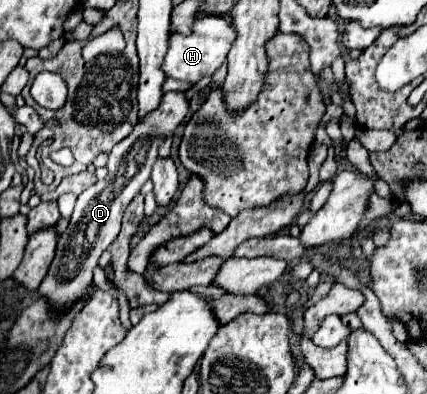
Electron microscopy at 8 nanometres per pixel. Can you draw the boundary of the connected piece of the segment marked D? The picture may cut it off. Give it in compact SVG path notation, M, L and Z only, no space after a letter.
M177 92L165 94L161 106L155 112L151 112L147 118L143 118L133 128L133 132L111 150L107 162L109 174L105 176L105 180L95 182L91 188L79 194L69 228L59 236L55 258L49 266L47 276L39 286L39 294L47 298L49 308L55 314L65 312L69 306L73 306L73 302L79 302L81 298L87 296L87 288L93 284L93 270L101 254L113 244L113 240L121 230L121 216L125 208L129 206L133 196L139 194L141 186L151 176L151 168L157 160L157 148L163 140L161 136L173 132L183 122L187 110L189 110L189 102L185 100L183 94Z

